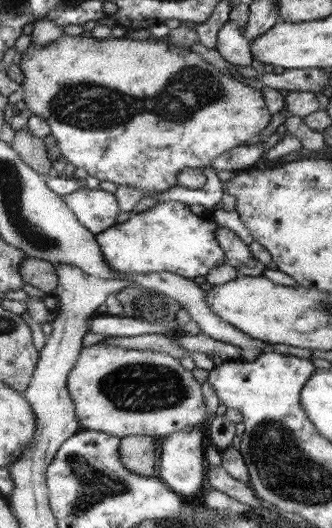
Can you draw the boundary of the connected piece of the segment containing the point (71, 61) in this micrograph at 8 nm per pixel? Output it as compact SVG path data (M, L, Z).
M62 34L56 42L52 42L48 46L36 46L36 44L31 43L20 56L18 67L22 69L22 75L24 75L24 80L19 86L24 88L26 109L30 109L32 115L40 116L48 121L51 136L57 140L57 146L62 154L74 166L86 170L89 176L96 177L101 182L114 182L117 186L132 186L151 192L164 192L177 184L177 175L182 170L201 170L202 167L211 166L222 153L245 145L248 140L277 122L277 119L271 116L268 111L261 89L250 88L250 86L242 84L230 76L220 74L220 70L214 68L212 64L208 64L206 60L202 60L199 53L191 51L190 48L176 47L164 39L155 41L133 40L126 36L95 39L94 37L84 37L82 34L78 36Z

